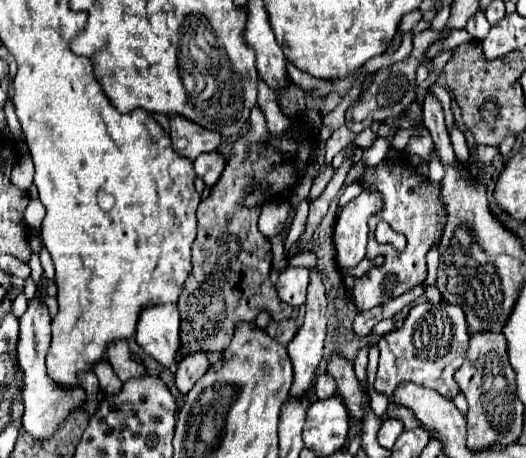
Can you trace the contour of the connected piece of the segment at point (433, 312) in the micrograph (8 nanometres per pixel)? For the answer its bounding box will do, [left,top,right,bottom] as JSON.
[375,303,469,429]

